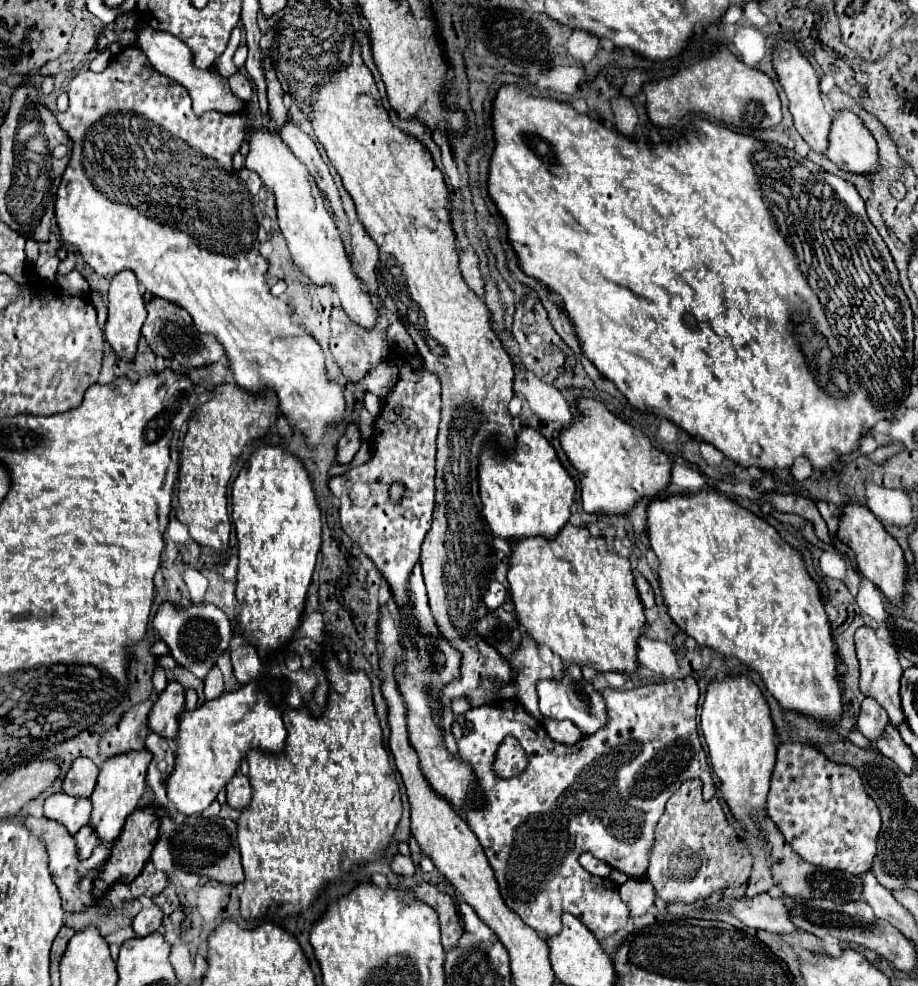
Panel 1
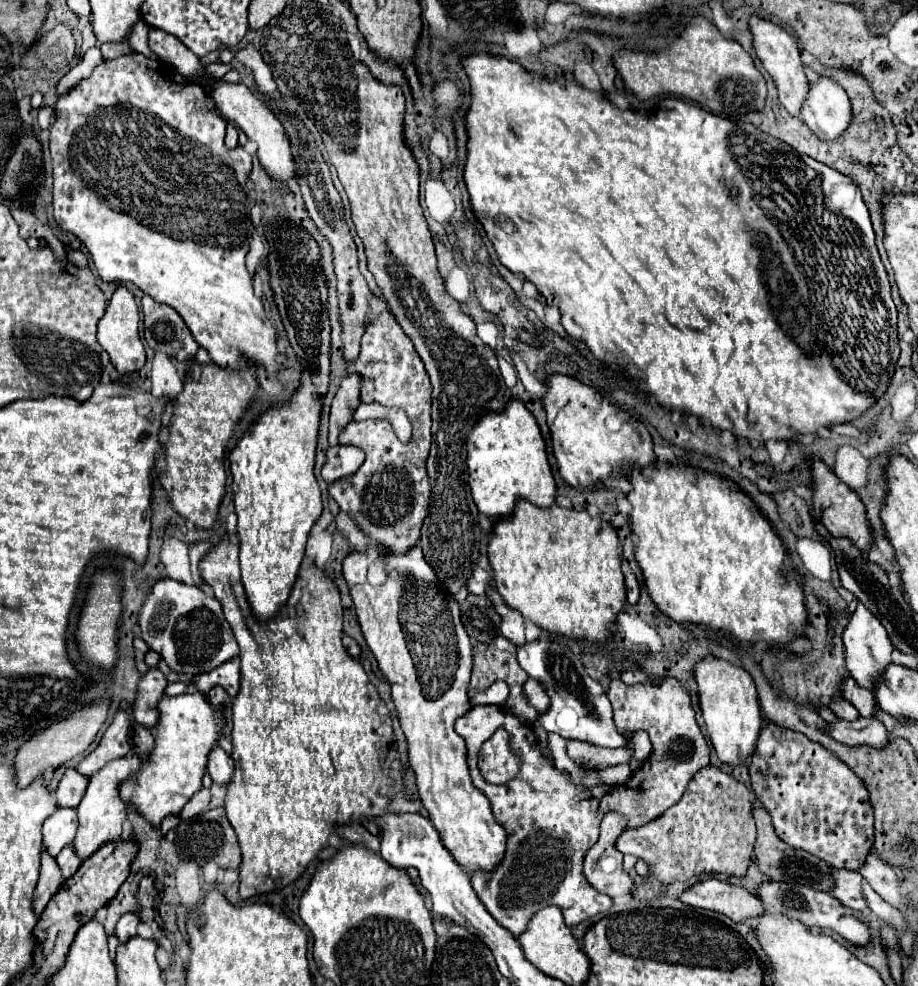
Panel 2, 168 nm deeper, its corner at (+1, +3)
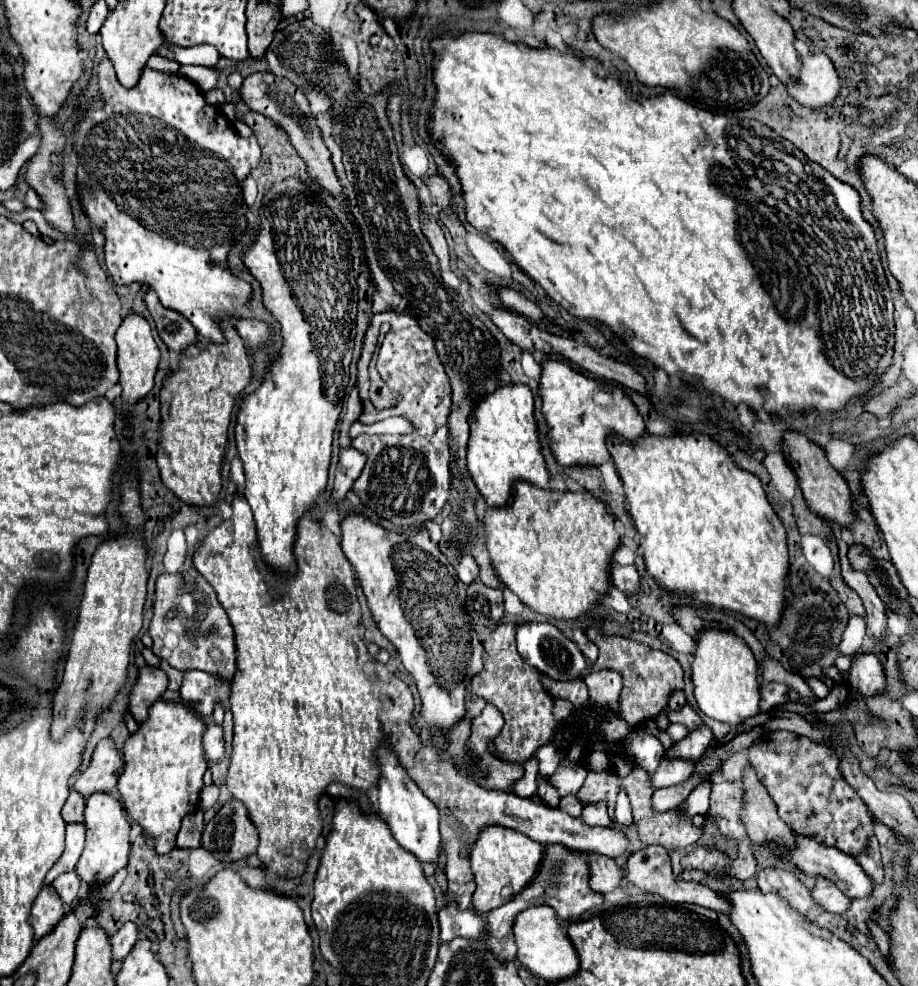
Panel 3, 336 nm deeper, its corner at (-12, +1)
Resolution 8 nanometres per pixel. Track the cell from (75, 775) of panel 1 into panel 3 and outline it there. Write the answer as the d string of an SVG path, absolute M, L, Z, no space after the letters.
M72 789L68 801L62 809L64 823L82 823L84 821L84 807L86 807L86 797L82 799L82 795Z

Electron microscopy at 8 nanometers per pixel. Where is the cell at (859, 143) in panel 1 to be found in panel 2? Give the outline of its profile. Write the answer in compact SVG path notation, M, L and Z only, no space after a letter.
M821 77L819 83L811 83L801 117L821 141L831 143L853 123L853 109L843 87L827 77Z

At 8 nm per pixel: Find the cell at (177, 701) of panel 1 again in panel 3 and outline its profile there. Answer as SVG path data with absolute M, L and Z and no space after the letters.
M150 665L142 667L138 671L138 679L130 691L130 701L128 701L128 709L130 709L132 717L138 723L146 721L148 705L158 701L166 689L168 689L168 677L162 669L150 667Z

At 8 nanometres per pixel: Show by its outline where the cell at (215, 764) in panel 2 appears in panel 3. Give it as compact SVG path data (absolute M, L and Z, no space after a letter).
M206 721L206 731L204 731L204 751L210 759L218 761L224 757L224 735L222 727L216 721Z

